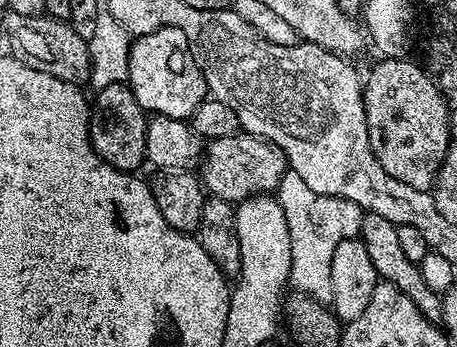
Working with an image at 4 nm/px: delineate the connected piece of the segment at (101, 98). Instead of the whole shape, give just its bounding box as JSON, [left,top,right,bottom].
[89,83,149,173]

